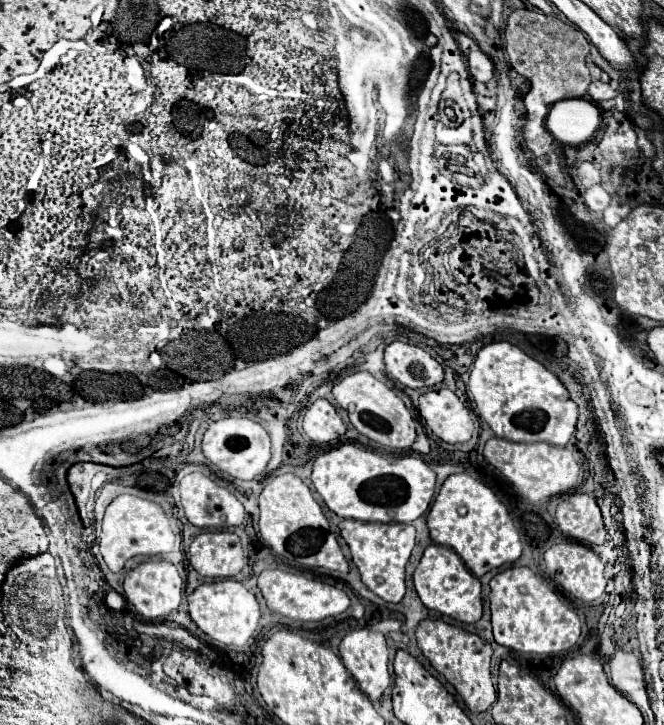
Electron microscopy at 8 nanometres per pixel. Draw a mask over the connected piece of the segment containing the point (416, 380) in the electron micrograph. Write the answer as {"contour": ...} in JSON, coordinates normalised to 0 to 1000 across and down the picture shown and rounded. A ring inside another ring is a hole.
{"contour":[[[593,470],[578,484],[581,514],[593,528],[608,534],[636,537],[666,528],[666,503],[630,476]]]}

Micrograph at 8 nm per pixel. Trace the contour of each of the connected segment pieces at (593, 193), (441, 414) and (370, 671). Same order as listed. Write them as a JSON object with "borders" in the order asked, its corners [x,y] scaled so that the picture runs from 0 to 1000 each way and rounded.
{"borders":[[[[895,255],[895,258],[883,261],[883,266],[880,266],[880,280],[892,291],[910,291],[919,283],[919,277],[922,277],[922,272],[907,255]]],[[[678,537],[633,545],[633,572],[654,600],[672,611],[699,611],[711,603],[714,581],[705,561]]],[[[554,865],[532,869],[512,884],[512,906],[557,967],[569,967],[587,945],[578,876]]]]}

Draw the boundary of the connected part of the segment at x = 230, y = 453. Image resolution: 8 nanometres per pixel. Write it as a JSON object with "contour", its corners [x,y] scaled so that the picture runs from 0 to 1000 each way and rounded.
{"contour":[[[340,575],[331,581],[322,581],[304,606],[304,622],[316,633],[316,639],[346,658],[355,661],[386,661],[398,652],[404,636],[407,636],[407,603],[401,592],[367,575]]]}

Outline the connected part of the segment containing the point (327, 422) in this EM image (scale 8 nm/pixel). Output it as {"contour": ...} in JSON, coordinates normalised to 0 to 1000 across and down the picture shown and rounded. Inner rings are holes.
{"contour":[[[476,550],[458,572],[458,597],[473,611],[506,611],[518,606],[521,586],[491,550]]]}

